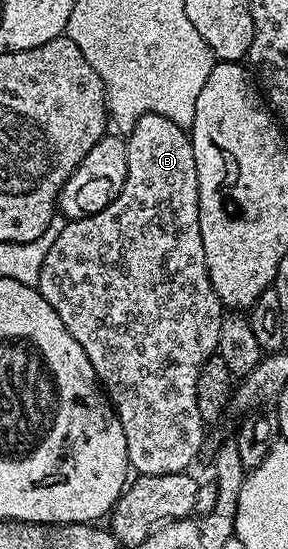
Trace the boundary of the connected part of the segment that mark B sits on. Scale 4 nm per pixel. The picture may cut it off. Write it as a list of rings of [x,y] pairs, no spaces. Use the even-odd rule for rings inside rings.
[[[144,114],[136,121],[134,128],[126,135],[126,184],[116,199],[102,212],[85,214],[84,217],[68,220],[61,225],[58,240],[50,244],[50,252],[46,252],[46,260],[42,260],[40,273],[40,294],[62,316],[62,324],[66,324],[66,332],[82,344],[82,352],[90,360],[96,378],[101,384],[108,400],[122,424],[122,432],[126,432],[126,452],[128,465],[137,475],[149,474],[183,474],[188,465],[200,454],[204,446],[204,430],[206,423],[198,412],[198,376],[200,369],[207,364],[209,358],[216,354],[218,332],[222,328],[225,311],[222,309],[220,297],[214,292],[212,281],[206,268],[206,248],[202,248],[202,232],[200,231],[200,193],[198,192],[198,168],[194,160],[194,148],[189,131],[185,127],[174,124],[174,120],[166,120],[166,116]]]

